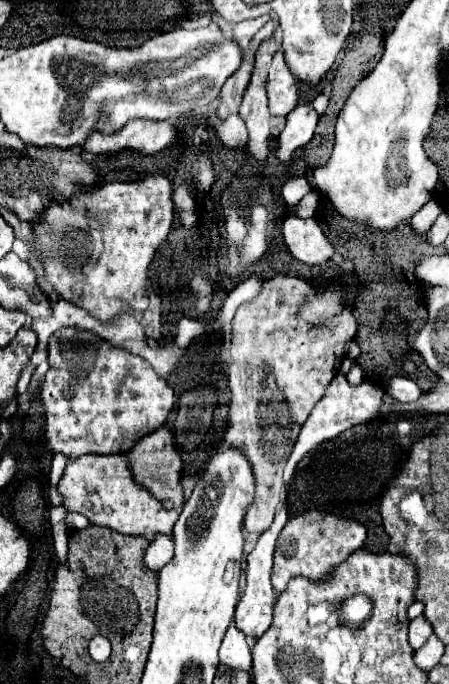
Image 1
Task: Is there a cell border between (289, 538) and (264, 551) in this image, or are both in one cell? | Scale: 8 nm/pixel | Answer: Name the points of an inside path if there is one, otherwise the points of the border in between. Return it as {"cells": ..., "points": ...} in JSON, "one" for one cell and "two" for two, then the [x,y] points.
{"cells":"two","points":[[277,594],[275,594],[271,584],[273,558],[277,540],[290,517]]}

